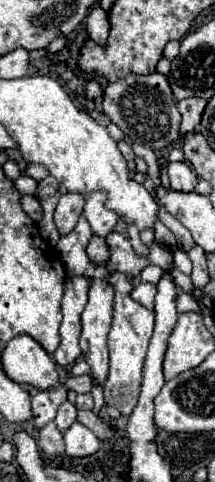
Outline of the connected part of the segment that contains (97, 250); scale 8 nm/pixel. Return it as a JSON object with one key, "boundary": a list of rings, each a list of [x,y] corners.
{"boundary":[[[92,237],[90,245],[88,245],[88,257],[94,261],[94,263],[106,263],[108,261],[108,245],[102,237]]]}

